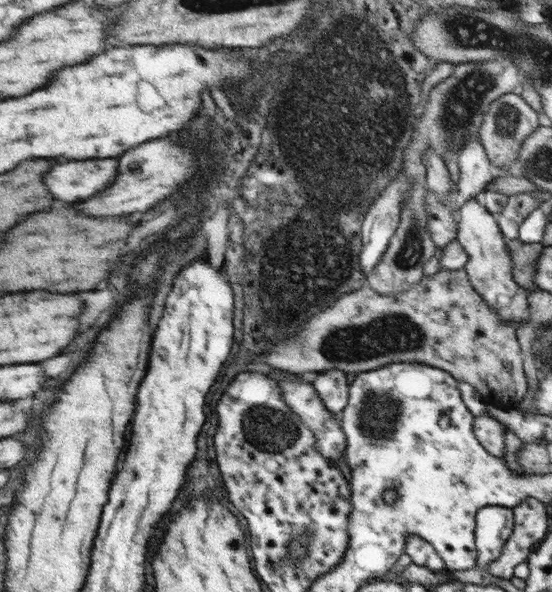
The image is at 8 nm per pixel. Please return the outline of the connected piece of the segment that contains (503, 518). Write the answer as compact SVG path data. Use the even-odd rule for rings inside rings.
M483 506L475 514L475 548L477 548L477 566L487 569L488 564L499 558L503 543L512 533L514 521L512 510L505 506Z

